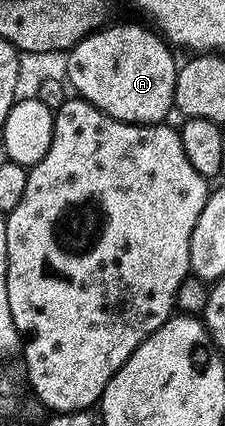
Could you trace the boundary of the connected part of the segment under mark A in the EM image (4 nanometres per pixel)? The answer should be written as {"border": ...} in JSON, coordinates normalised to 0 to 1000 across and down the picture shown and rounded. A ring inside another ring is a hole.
{"border":[[[533,54],[520,63],[467,59],[436,73],[347,96],[316,120],[298,122],[298,192],[342,225],[409,242],[440,261],[493,279],[547,289],[729,289],[747,268],[769,268],[773,195],[791,138],[778,138],[769,113],[689,70],[653,73],[604,54]]]}

